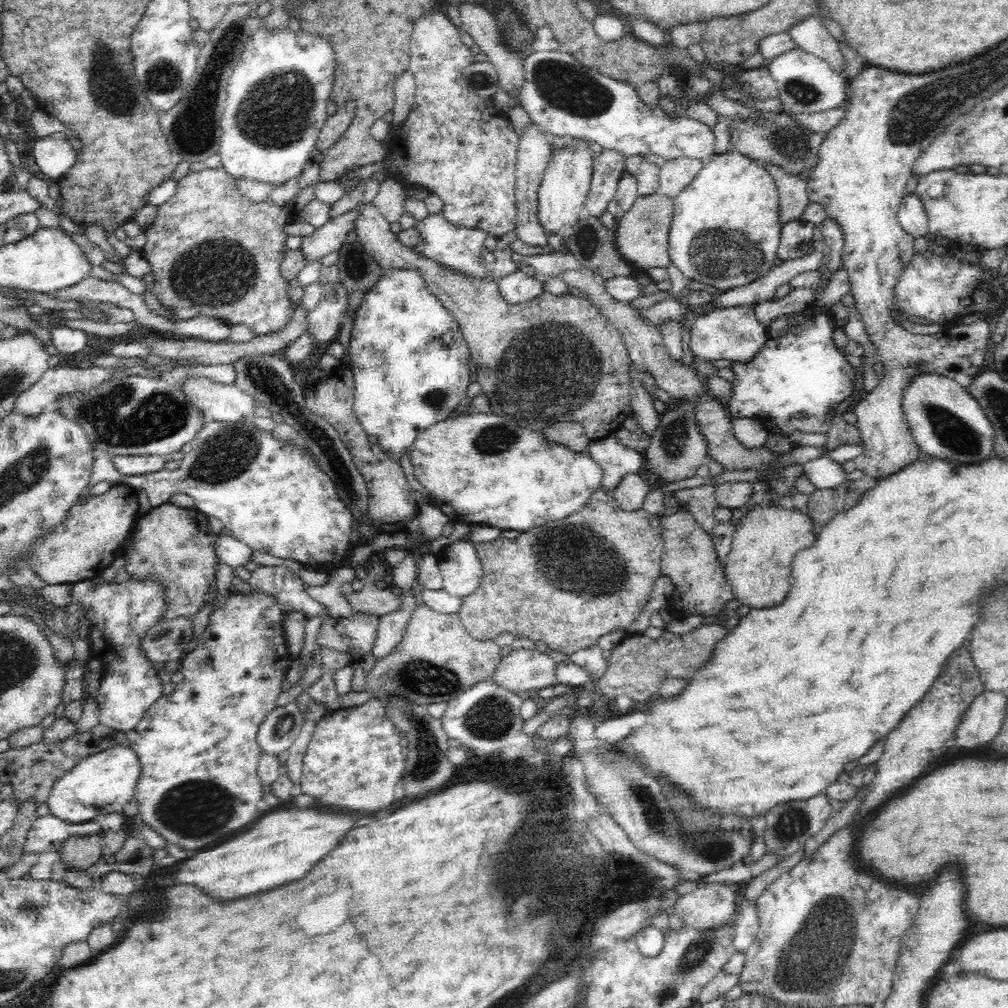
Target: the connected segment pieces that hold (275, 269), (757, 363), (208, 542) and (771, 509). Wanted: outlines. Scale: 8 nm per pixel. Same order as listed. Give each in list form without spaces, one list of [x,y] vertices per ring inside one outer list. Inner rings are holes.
[[[223,167],[216,169],[206,168],[199,172],[189,173],[177,181],[176,192],[166,200],[164,204],[158,207],[154,222],[144,231],[146,235],[146,244],[140,251],[148,259],[151,266],[151,275],[154,283],[152,284],[152,293],[158,297],[158,300],[169,310],[174,313],[174,317],[178,320],[188,320],[194,316],[207,316],[216,320],[225,322],[227,325],[236,326],[236,324],[244,324],[255,334],[267,334],[282,330],[290,322],[290,318],[294,314],[295,304],[288,300],[286,294],[289,289],[288,281],[282,277],[280,270],[281,262],[286,254],[285,240],[288,237],[284,233],[284,226],[292,221],[297,215],[287,213],[283,206],[273,205],[270,198],[264,202],[250,202],[246,200],[236,186],[236,179],[230,176]]]
[[[814,304],[808,305],[799,313],[792,313],[776,317],[768,326],[765,326],[765,343],[760,352],[751,361],[734,361],[731,365],[735,374],[731,381],[732,394],[728,399],[728,412],[734,418],[749,418],[757,425],[766,424],[766,430],[777,426],[786,436],[791,438],[793,432],[801,430],[810,434],[827,434],[832,428],[830,414],[836,404],[843,402],[854,392],[856,375],[850,362],[834,345],[832,334],[836,333],[840,321],[834,320],[832,312],[822,310]],[[794,414],[805,414],[803,419],[794,418]]]
[[[167,504],[153,508],[138,518],[134,542],[123,549],[128,576],[134,580],[157,578],[165,588],[166,612],[160,621],[184,617],[193,621],[206,602],[214,598],[217,536],[210,530],[209,518],[197,509],[186,509]]]
[[[772,503],[763,508],[758,506],[746,511],[746,515],[737,523],[725,566],[727,583],[732,587],[734,598],[741,605],[744,604],[744,606],[750,606],[751,608],[778,606],[786,598],[786,594],[791,587],[792,561],[796,554],[800,553],[800,550],[813,546],[816,538],[814,524],[815,522],[809,514],[794,509],[784,509],[778,505],[772,505]]]

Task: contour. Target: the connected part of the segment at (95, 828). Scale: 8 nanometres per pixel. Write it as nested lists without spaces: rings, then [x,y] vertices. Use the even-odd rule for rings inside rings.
[[[51,814],[38,817],[32,824],[24,842],[24,852],[58,851],[61,844],[72,836],[88,836],[94,832],[103,832],[100,822],[94,819],[88,822],[62,822]]]

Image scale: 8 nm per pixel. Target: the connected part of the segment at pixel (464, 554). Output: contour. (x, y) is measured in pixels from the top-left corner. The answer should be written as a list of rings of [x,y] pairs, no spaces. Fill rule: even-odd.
[[[468,537],[445,546],[435,557],[446,592],[462,598],[477,589],[483,570],[476,546]]]

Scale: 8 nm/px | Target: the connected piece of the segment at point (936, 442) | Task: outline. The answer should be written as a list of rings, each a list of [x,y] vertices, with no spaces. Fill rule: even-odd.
[[[916,374],[904,388],[902,409],[914,442],[926,456],[960,464],[980,464],[992,458],[992,422],[976,398],[955,380],[939,374]]]

